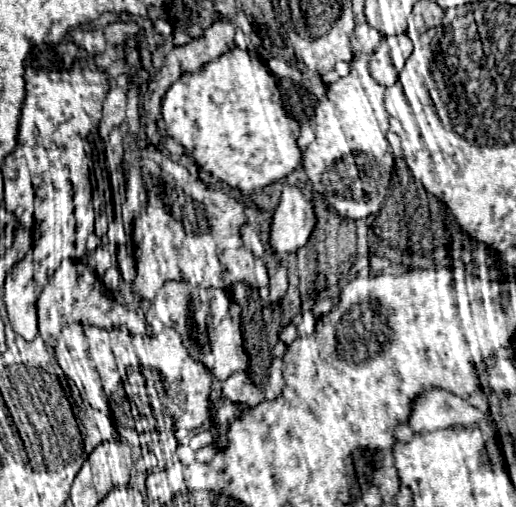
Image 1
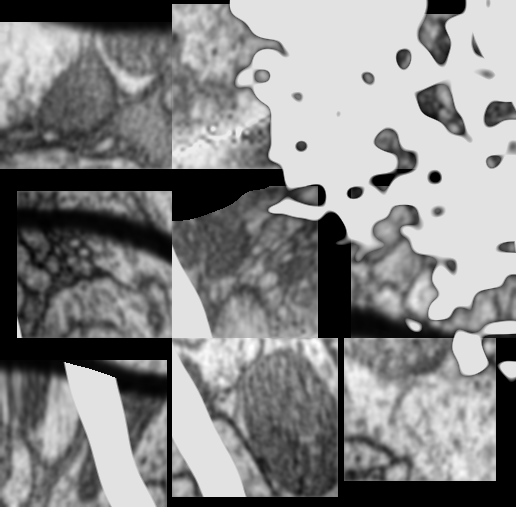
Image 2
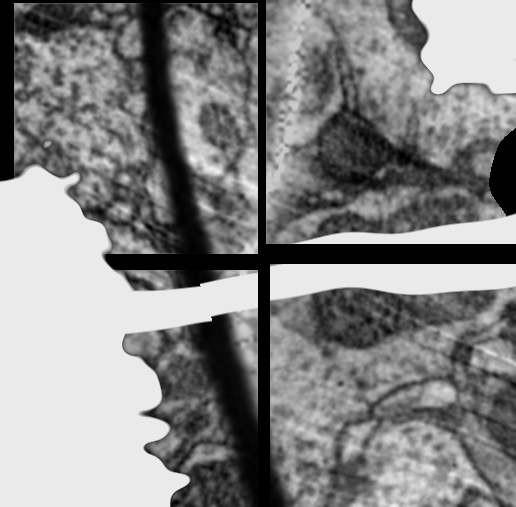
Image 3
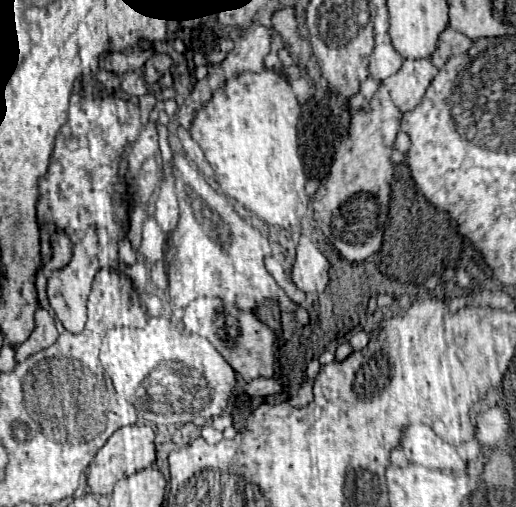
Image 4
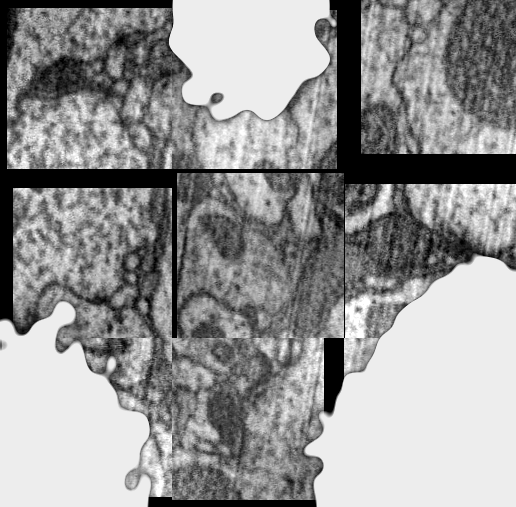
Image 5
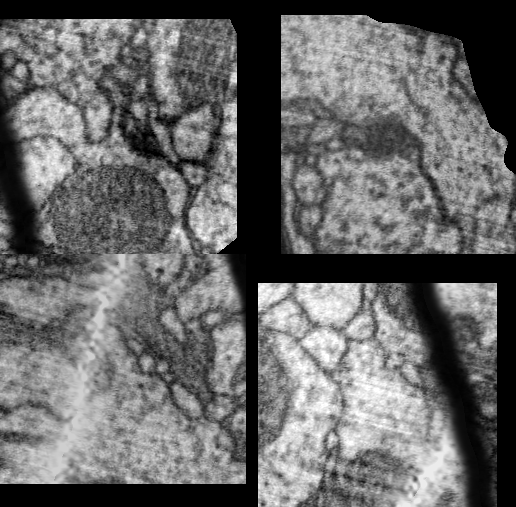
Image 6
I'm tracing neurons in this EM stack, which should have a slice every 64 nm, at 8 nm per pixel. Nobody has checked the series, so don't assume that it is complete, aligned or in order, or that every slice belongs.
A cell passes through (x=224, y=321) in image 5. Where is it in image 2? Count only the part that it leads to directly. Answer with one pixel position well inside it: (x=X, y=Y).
(x=438, y=42)

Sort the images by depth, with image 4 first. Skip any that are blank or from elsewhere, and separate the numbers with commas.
4, 1, 6, 2, 3, 5

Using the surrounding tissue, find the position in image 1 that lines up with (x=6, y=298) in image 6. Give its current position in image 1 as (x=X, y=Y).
(x=465, y=284)

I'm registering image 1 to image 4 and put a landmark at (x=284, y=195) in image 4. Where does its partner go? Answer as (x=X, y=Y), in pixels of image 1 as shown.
(x=265, y=152)

